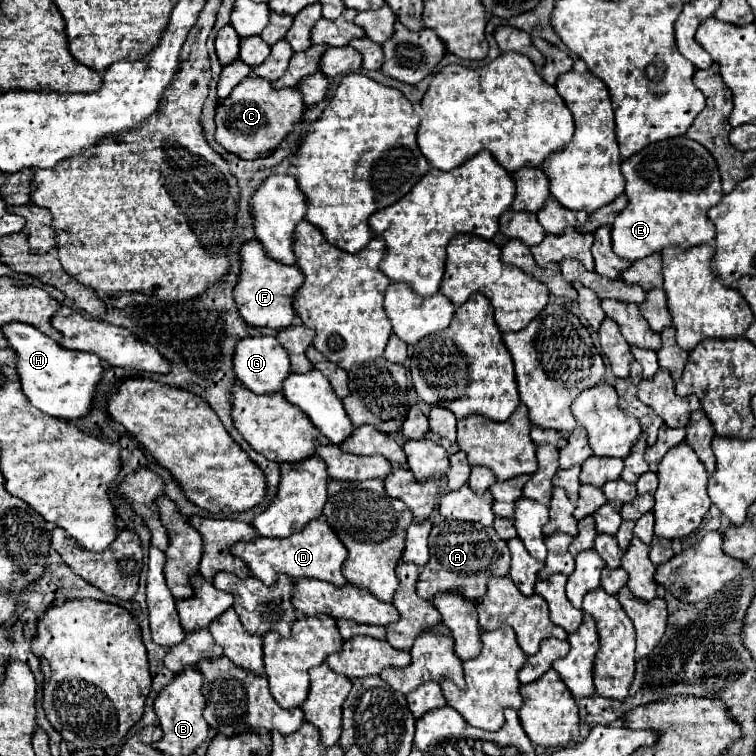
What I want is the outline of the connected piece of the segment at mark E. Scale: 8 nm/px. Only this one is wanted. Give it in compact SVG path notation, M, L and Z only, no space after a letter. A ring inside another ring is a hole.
M685 136L671 138L665 144L655 142L623 160L621 172L627 180L625 194L629 204L615 216L611 226L613 252L617 256L633 262L667 246L693 248L713 242L715 226L707 218L707 210L719 204L723 194L717 164L705 146Z

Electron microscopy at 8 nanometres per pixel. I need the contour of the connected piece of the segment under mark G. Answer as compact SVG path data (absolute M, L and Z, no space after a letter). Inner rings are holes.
M247 336L237 342L235 354L233 354L233 370L235 378L253 392L279 392L283 386L283 380L289 376L289 360L287 352L283 352L283 346L273 336Z

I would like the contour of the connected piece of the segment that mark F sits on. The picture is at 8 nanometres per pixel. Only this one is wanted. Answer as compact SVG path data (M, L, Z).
M247 240L241 250L241 274L235 284L235 304L241 318L255 328L287 328L293 324L295 310L291 308L293 294L303 284L303 274L297 266L283 266L271 260L257 240Z

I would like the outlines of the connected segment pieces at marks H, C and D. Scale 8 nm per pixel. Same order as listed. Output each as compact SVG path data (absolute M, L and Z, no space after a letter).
M7 322L1 330L9 348L15 352L23 394L37 410L61 420L75 420L91 410L95 388L103 374L103 366L97 356L87 352L65 352L65 348L59 348L55 340L23 322Z
M249 76L227 96L221 100L215 112L215 140L227 152L243 158L255 160L261 156L269 156L279 142L301 122L303 118L303 94L299 88L281 88L273 90L267 80L259 80L257 76Z
M321 518L311 520L303 530L287 538L263 540L261 536L257 536L251 542L237 542L231 546L231 554L241 558L249 566L253 576L267 586L275 584L277 574L287 574L289 578L317 578L337 586L347 584L347 580L341 574L341 564L347 558L347 548L341 544L335 532L331 532L329 524Z

